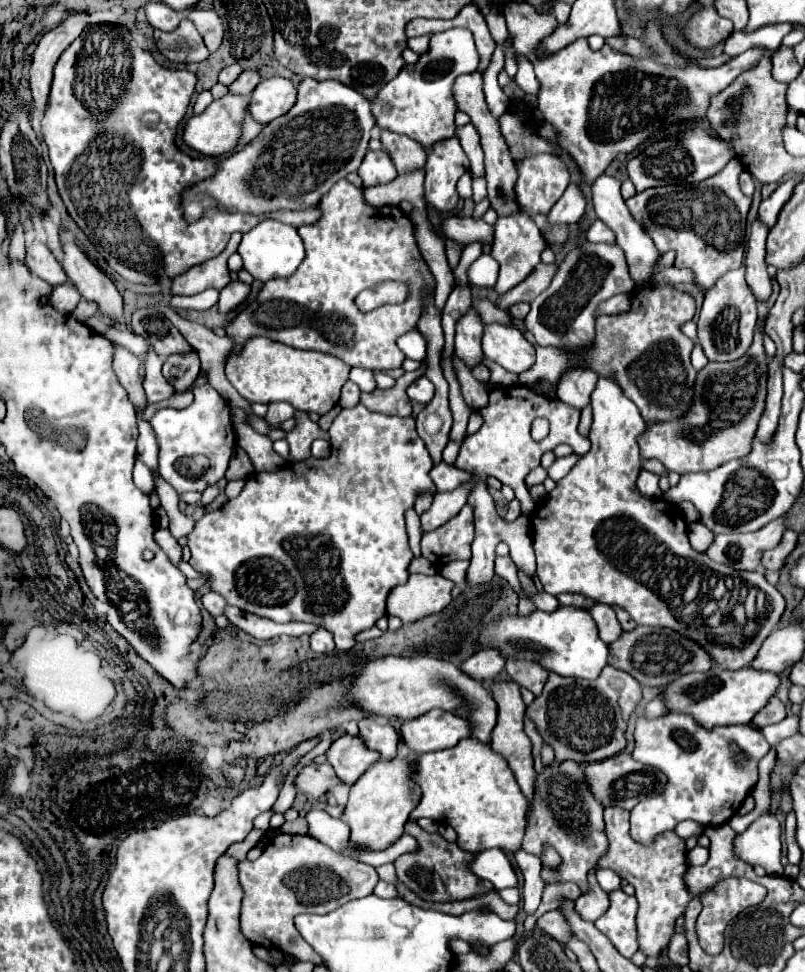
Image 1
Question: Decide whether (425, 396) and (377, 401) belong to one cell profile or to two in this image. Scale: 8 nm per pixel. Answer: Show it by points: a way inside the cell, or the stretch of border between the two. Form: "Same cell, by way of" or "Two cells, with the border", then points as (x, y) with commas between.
Two cells, with the border (412, 401), (409, 398), (409, 395), (407, 394), (407, 388), (415, 380), (421, 379), (421, 376), (425, 375)

